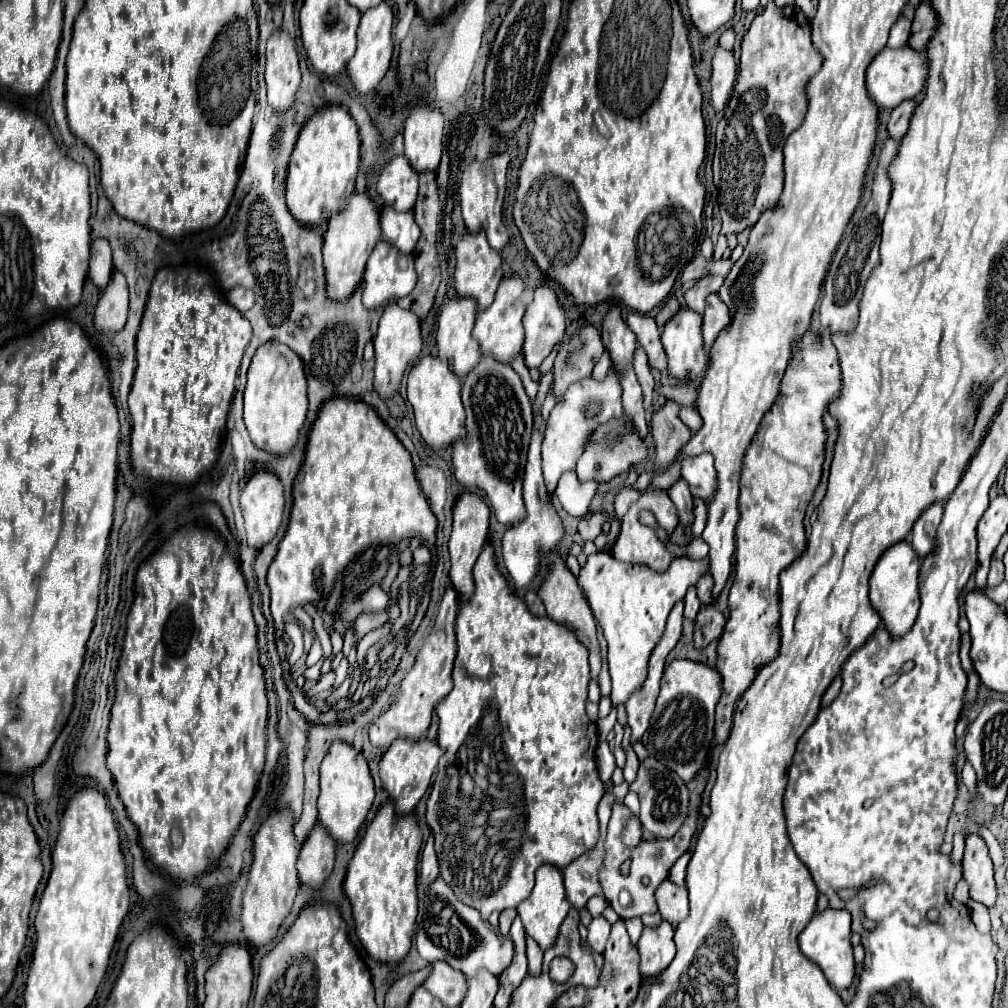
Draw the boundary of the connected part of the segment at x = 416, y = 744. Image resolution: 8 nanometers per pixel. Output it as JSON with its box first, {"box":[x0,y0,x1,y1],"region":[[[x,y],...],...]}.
{"box":[379,739,445,815],"region":[[[395,739],[391,743],[391,747],[383,753],[381,763],[379,763],[379,777],[381,777],[387,793],[393,797],[397,813],[407,815],[415,809],[419,799],[427,793],[431,775],[437,771],[437,763],[443,753],[445,751],[437,745],[437,741],[429,741],[429,739],[419,739],[419,741]]]}

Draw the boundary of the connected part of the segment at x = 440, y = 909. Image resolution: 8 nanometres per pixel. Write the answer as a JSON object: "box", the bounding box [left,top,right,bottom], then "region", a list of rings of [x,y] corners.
{"box":[415,877,513,977],"region":[[[437,877],[433,885],[427,887],[425,899],[419,905],[415,945],[419,957],[423,957],[425,961],[445,961],[453,969],[461,971],[465,977],[473,977],[479,969],[501,975],[509,967],[513,957],[511,939],[503,937],[495,927],[483,921],[477,909],[461,903],[453,895],[453,889],[441,877]]]}

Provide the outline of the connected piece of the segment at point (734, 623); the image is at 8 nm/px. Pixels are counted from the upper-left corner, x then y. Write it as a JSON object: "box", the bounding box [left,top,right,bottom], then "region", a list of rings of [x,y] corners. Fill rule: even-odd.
{"box":[713,331,841,745],"region":[[[807,331],[799,343],[799,349],[793,355],[793,361],[787,367],[787,373],[781,381],[781,393],[769,413],[763,417],[749,449],[743,457],[741,469],[741,495],[739,495],[739,511],[741,519],[735,531],[735,579],[729,591],[729,619],[721,641],[717,645],[717,663],[715,669],[723,681],[723,693],[717,703],[715,715],[715,741],[713,745],[723,745],[729,737],[729,727],[733,719],[733,711],[737,699],[751,687],[751,681],[757,677],[757,671],[771,663],[779,651],[779,575],[789,567],[807,547],[805,539],[805,509],[819,485],[823,461],[825,461],[825,443],[827,429],[823,423],[823,415],[831,399],[837,399],[837,391],[841,391],[841,371],[837,351],[831,339],[825,335],[817,337]]]}

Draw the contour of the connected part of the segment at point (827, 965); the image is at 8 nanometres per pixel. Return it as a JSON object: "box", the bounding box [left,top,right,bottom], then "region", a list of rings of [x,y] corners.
{"box":[799,909,855,991],"region":[[[825,909],[821,913],[815,913],[809,925],[799,935],[799,949],[801,953],[805,953],[809,961],[821,967],[821,971],[829,979],[829,985],[835,991],[847,989],[853,983],[855,961],[853,961],[853,949],[851,949],[851,915],[847,911]]]}

